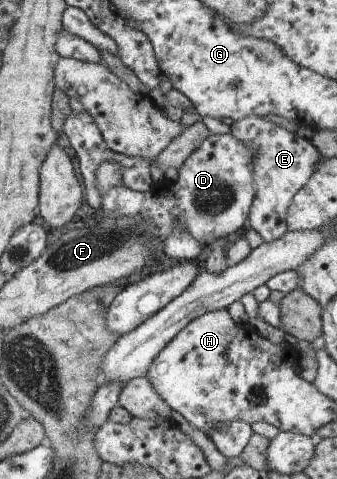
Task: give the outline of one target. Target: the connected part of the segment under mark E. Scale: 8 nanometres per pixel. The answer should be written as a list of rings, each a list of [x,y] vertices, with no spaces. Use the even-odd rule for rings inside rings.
[[[259,115],[244,116],[236,120],[231,126],[231,134],[252,151],[252,164],[254,165],[254,200],[250,206],[249,224],[264,238],[265,241],[275,240],[288,231],[286,221],[289,205],[293,197],[311,178],[320,160],[320,152],[309,139],[296,136],[294,132],[273,123]]]

